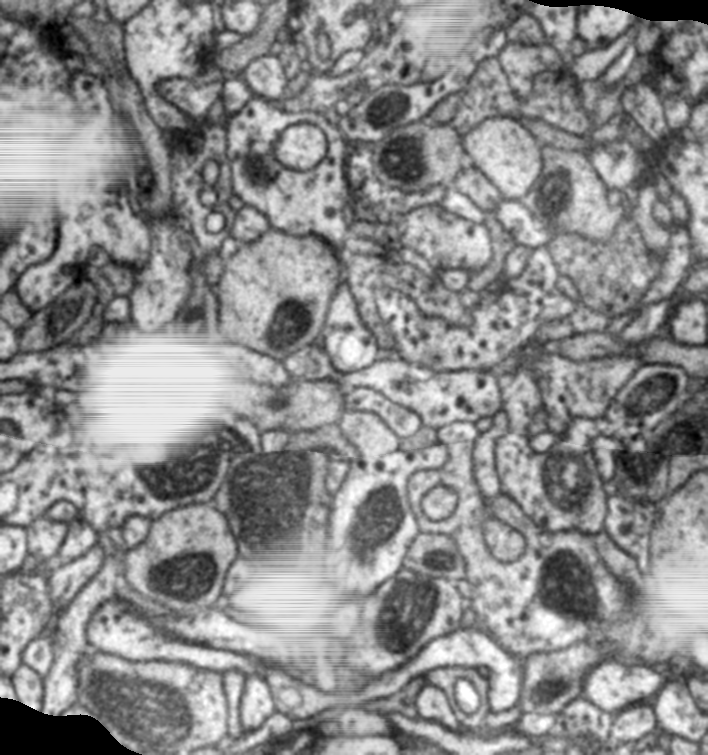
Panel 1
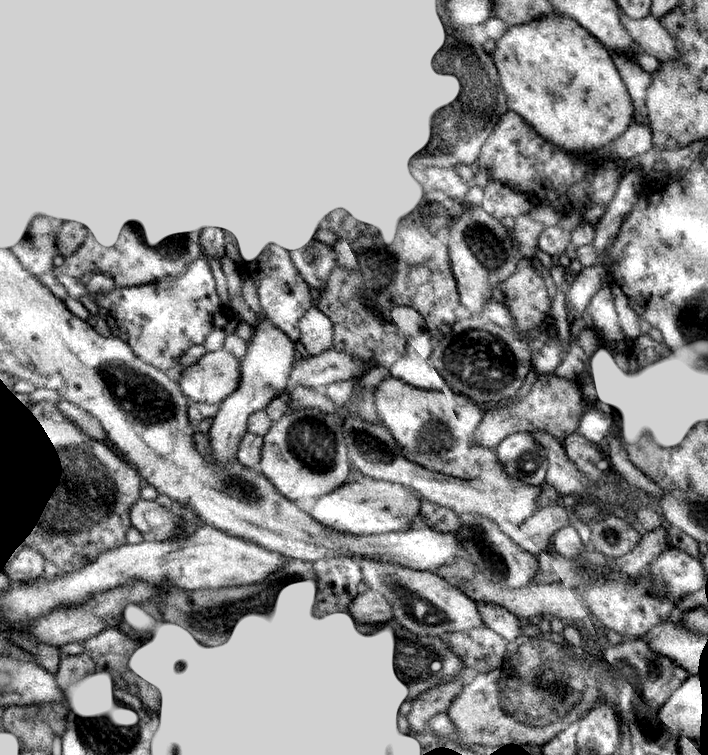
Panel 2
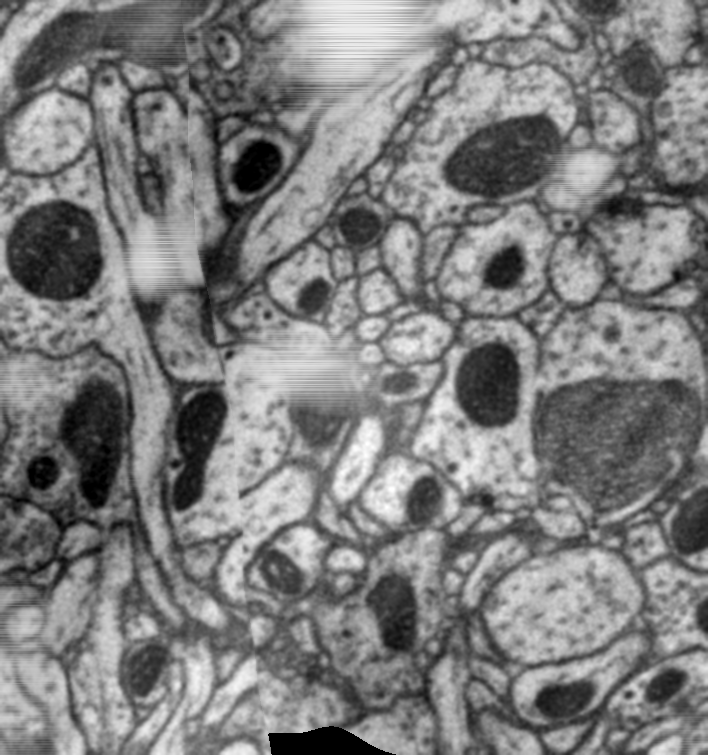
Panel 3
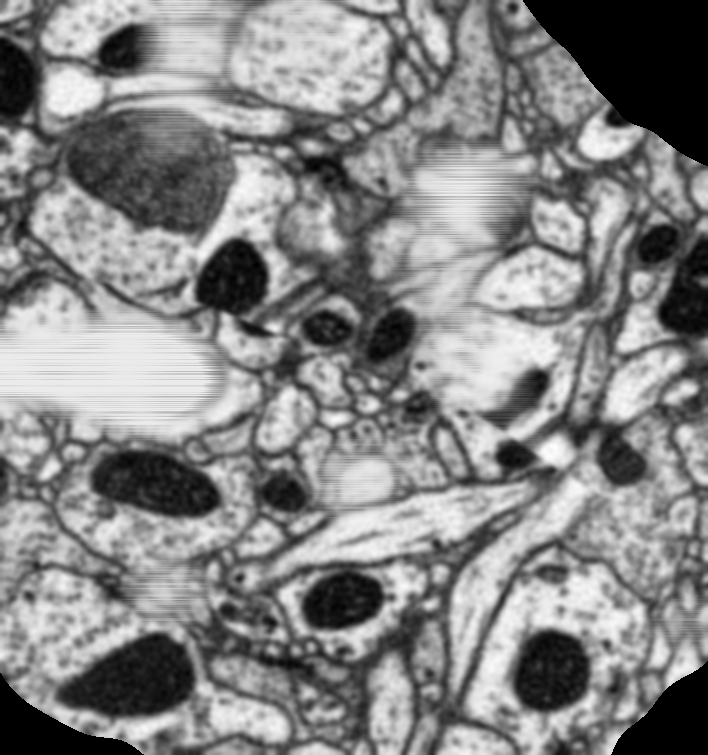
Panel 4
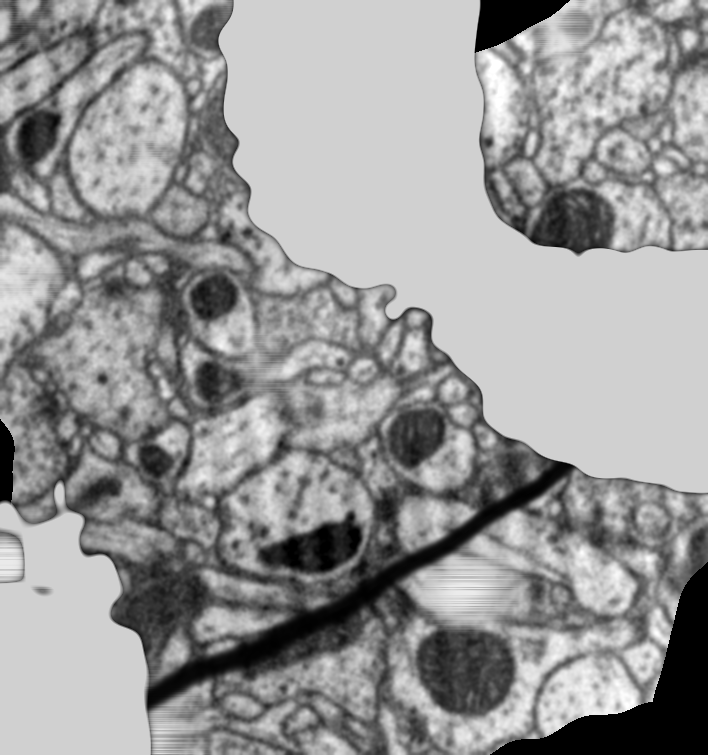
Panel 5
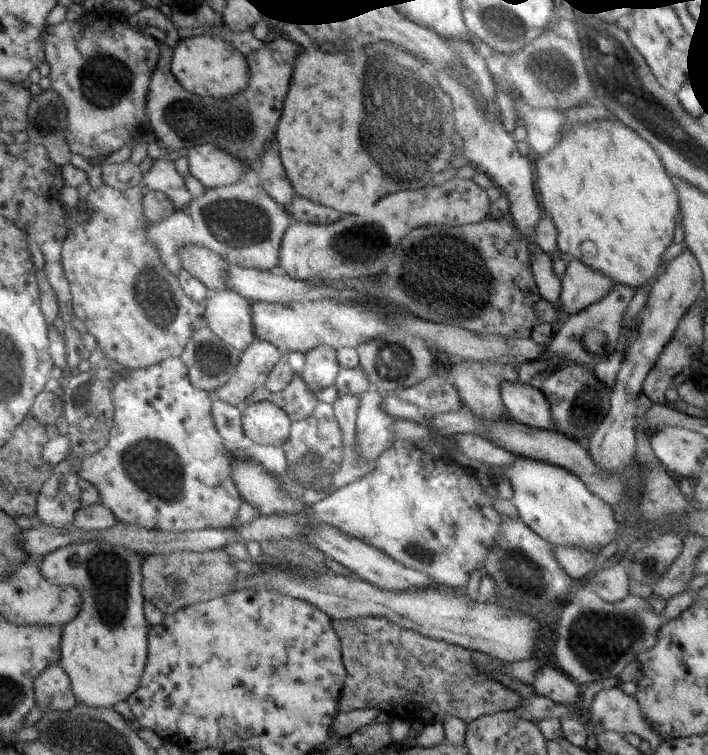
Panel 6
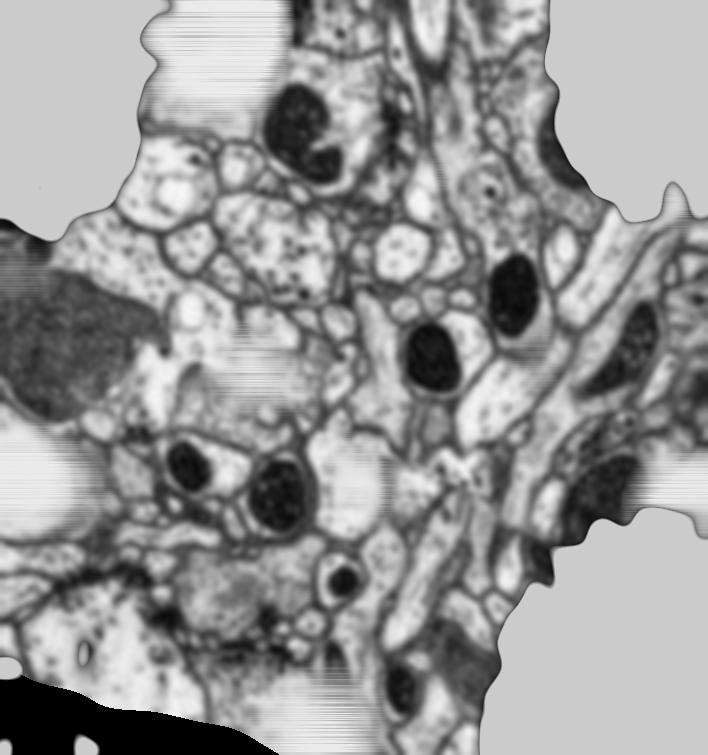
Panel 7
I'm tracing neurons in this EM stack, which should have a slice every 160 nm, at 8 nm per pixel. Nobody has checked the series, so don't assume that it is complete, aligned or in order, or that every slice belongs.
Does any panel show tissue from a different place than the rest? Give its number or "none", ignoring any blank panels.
1

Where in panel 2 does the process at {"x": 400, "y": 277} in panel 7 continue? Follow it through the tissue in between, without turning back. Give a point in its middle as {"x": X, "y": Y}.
{"x": 216, "y": 378}

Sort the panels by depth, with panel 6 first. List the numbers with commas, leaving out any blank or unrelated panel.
6, 4, 3, 5, 7, 2

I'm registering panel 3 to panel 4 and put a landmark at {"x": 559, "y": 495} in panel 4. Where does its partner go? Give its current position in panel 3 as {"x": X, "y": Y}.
{"x": 141, "y": 402}

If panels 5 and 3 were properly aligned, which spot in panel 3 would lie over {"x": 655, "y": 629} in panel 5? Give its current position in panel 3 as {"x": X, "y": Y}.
{"x": 111, "y": 68}

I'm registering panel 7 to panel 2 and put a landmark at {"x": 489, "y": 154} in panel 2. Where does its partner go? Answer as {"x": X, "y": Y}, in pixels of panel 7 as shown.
{"x": 89, "y": 420}

